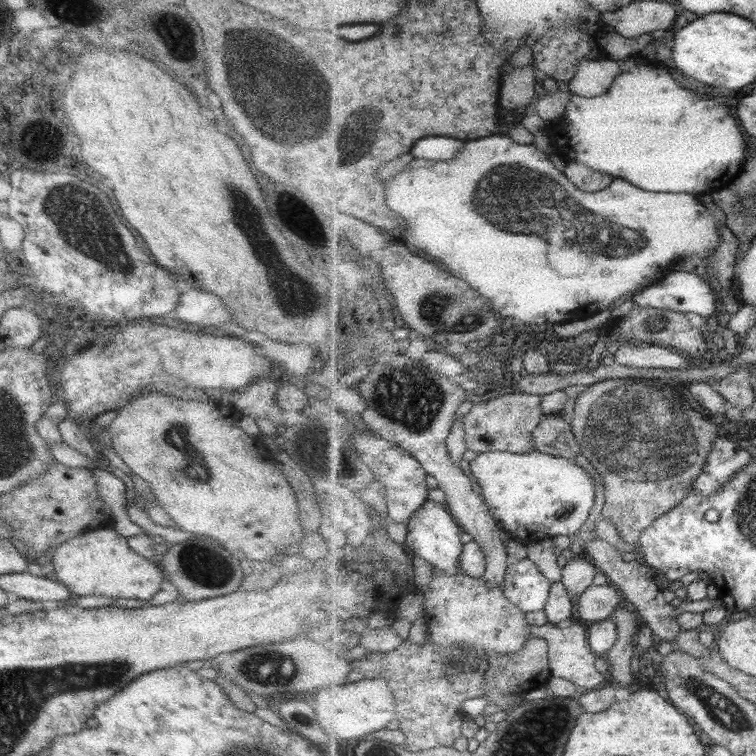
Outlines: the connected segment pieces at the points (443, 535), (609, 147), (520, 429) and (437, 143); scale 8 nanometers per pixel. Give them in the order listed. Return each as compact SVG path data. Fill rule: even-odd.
M429 498L407 522L405 543L412 548L416 556L427 561L433 568L443 570L448 575L459 575L461 574L461 553L464 547L461 542L462 532L463 528L444 505L443 500Z
M625 60L620 62L621 75L615 80L613 88L605 94L605 96L597 96L597 98L589 98L579 94L573 95L571 102L568 104L566 115L563 120L557 122L555 126L547 127L544 125L541 133L546 133L551 141L554 142L558 154L557 159L562 161L575 161L585 163L589 168L597 172L607 173L617 178L625 178L631 184L637 184L639 188L649 188L653 192L689 192L689 194L713 193L715 190L723 190L725 187L731 187L734 178L744 169L746 158L750 155L747 153L749 144L749 136L742 127L738 114L731 116L729 108L725 108L723 104L719 104L709 99L705 94L693 92L693 90L685 90L681 88L681 84L665 70L657 70L654 64L653 68L649 66L639 66L635 60Z
M511 393L505 394L501 397L494 397L488 400L476 401L474 407L471 409L471 413L463 418L465 422L465 442L467 442L467 448L470 451L474 451L477 454L485 452L511 452L514 454L527 454L535 451L535 436L533 433L537 431L542 420L545 418L544 408L542 407L542 401L544 398L536 394L523 394L523 393Z
M431 136L419 140L411 152L414 159L421 158L437 162L449 162L466 147L466 142L447 136Z

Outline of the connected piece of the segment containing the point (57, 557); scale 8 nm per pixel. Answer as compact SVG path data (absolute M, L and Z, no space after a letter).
M101 526L74 536L56 546L50 554L53 570L48 572L49 577L77 597L103 595L112 599L150 600L165 579L155 563L135 554L127 545L126 538L115 532L111 526Z

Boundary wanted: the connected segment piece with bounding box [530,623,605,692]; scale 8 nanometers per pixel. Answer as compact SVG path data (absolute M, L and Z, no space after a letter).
M587 624L530 626L532 636L544 638L550 646L551 676L561 677L576 684L580 691L591 691L605 682L605 673L597 668L599 654L593 652L589 644Z

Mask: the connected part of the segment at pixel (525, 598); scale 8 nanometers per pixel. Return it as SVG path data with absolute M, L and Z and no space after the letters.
M524 559L518 564L510 564L504 578L504 593L521 610L535 612L544 610L551 583L533 561Z

